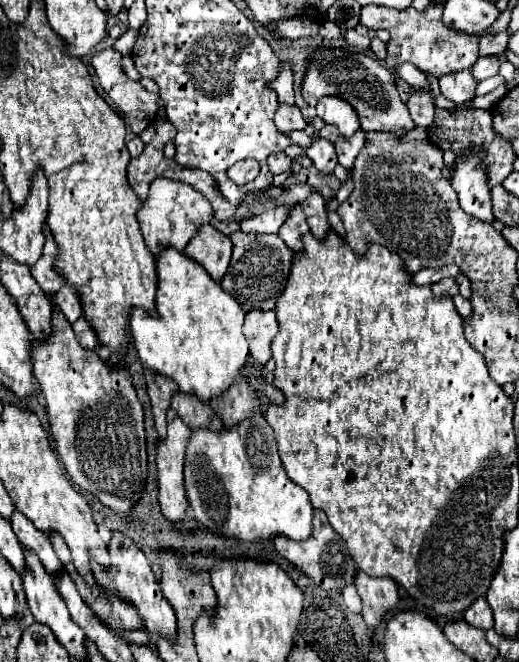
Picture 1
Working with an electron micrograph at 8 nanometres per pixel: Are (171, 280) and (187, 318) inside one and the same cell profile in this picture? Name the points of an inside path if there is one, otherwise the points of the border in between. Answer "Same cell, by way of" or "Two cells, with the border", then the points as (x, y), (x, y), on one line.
Same cell, by way of (175, 301)

